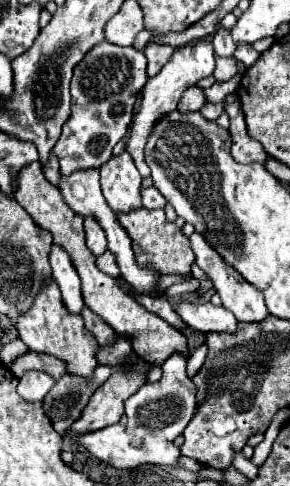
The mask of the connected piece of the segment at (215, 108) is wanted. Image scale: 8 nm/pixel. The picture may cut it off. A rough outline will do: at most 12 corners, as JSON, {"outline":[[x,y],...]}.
{"outline":[[207,103],[201,109],[205,119],[217,121],[223,113],[221,103]]}

